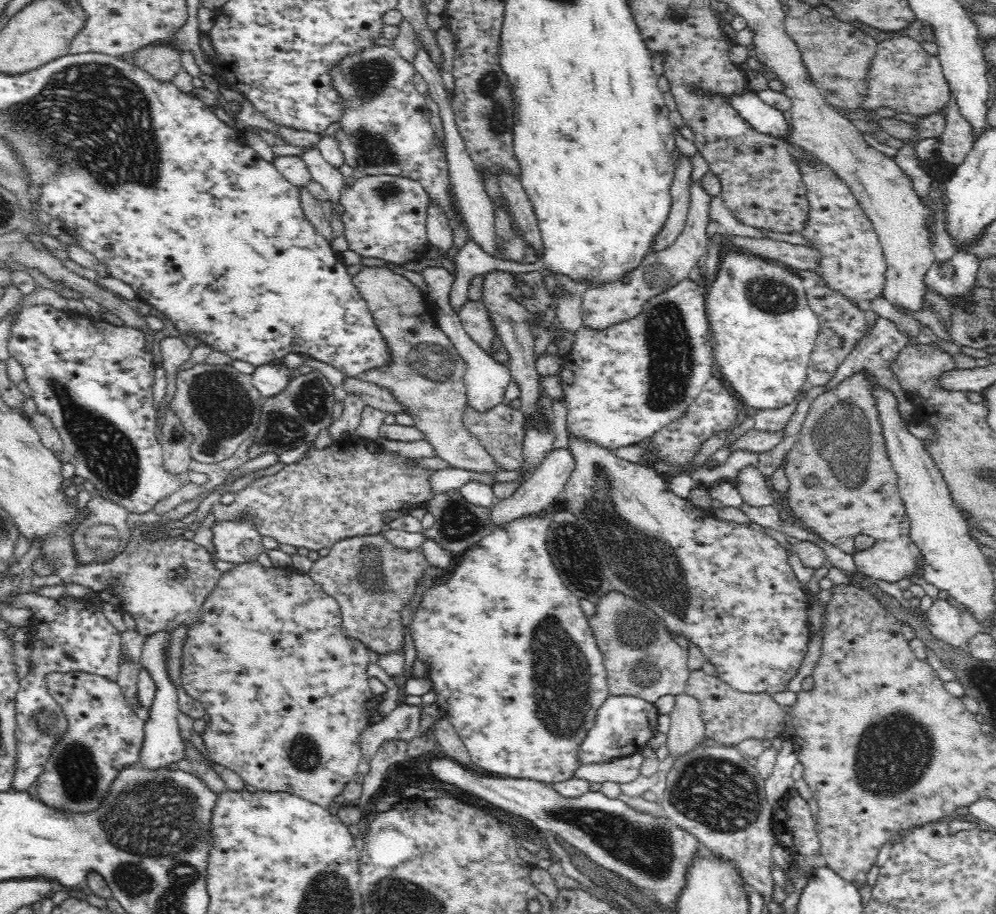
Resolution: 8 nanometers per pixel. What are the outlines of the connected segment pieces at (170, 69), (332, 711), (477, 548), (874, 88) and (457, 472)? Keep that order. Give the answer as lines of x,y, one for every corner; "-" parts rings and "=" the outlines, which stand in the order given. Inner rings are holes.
160,44
144,45
130,51
128,62
136,65
150,77
160,81
171,81
182,72
181,59
176,50
=
263,546
261,552
270,558
270,562
272,562
270,568
264,568
264,566
259,565
256,561
240,562
232,570
224,572
214,583
214,586
206,593
202,601
202,606
204,606
204,612
210,612
210,616
212,616
212,620
210,620
212,640
200,640
200,646
196,646
196,656
180,659
179,681
183,689
204,708
206,718
202,722
202,728
198,728
198,738
200,738
200,744
202,744
204,752
211,759
232,769
240,776
244,783
255,786
258,791
287,792
292,795
304,797
310,802
328,809
332,799
342,792
344,783
353,781
354,776
358,772
356,764
360,762
360,758
359,754
354,752
357,748
354,748
354,744
352,744
354,730
358,726
362,726
362,724
364,726
368,724
374,704
373,692
365,683
365,676
367,675
366,666
370,664
367,656
369,649
358,639
342,634
342,631
339,629
339,610
336,603
332,598
328,600
328,595
324,594
318,588
318,585
314,584
308,576
296,572
298,566
294,566
288,560
286,552
=
550,505
535,511
526,511
500,524
483,528
476,535
478,542
463,549
461,558
456,561
445,580
426,589
418,606
414,608
409,625
412,644
424,657
427,668
424,676
430,680
430,690
434,693
434,702
441,712
441,719
445,720
458,735
468,756
477,766
477,770
495,776
526,777
549,784
573,775
574,770
580,764
578,752
582,737
591,727
600,702
604,700
606,693
610,693
605,680
601,652
595,643
589,621
579,607
579,599
566,588
550,561
546,546
546,529
551,516
552,506
-
532,662
540,662
540,670
532,670
=
882,32
874,40
874,52
862,68
868,78
862,78
862,94
858,106
867,112
888,108
894,113
918,116
936,113
949,101
949,90
936,55
928,52
904,32
=
454,467
434,471
430,476
430,481
432,482
432,496
434,500
445,496
451,490
460,491
461,487
469,481
477,481
489,487
494,487
490,476

